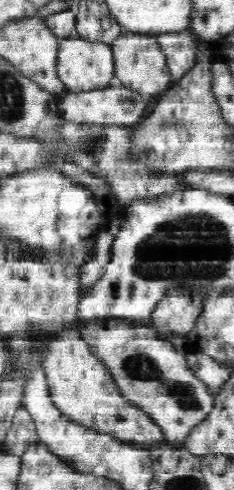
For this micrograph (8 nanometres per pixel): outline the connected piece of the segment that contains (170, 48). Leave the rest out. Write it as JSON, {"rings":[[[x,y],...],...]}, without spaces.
{"rings":[[[191,28],[179,32],[157,34],[158,41],[167,55],[167,64],[171,71],[173,82],[184,77],[197,63],[200,52],[208,50],[210,60],[218,60],[215,42],[202,39]]]}

